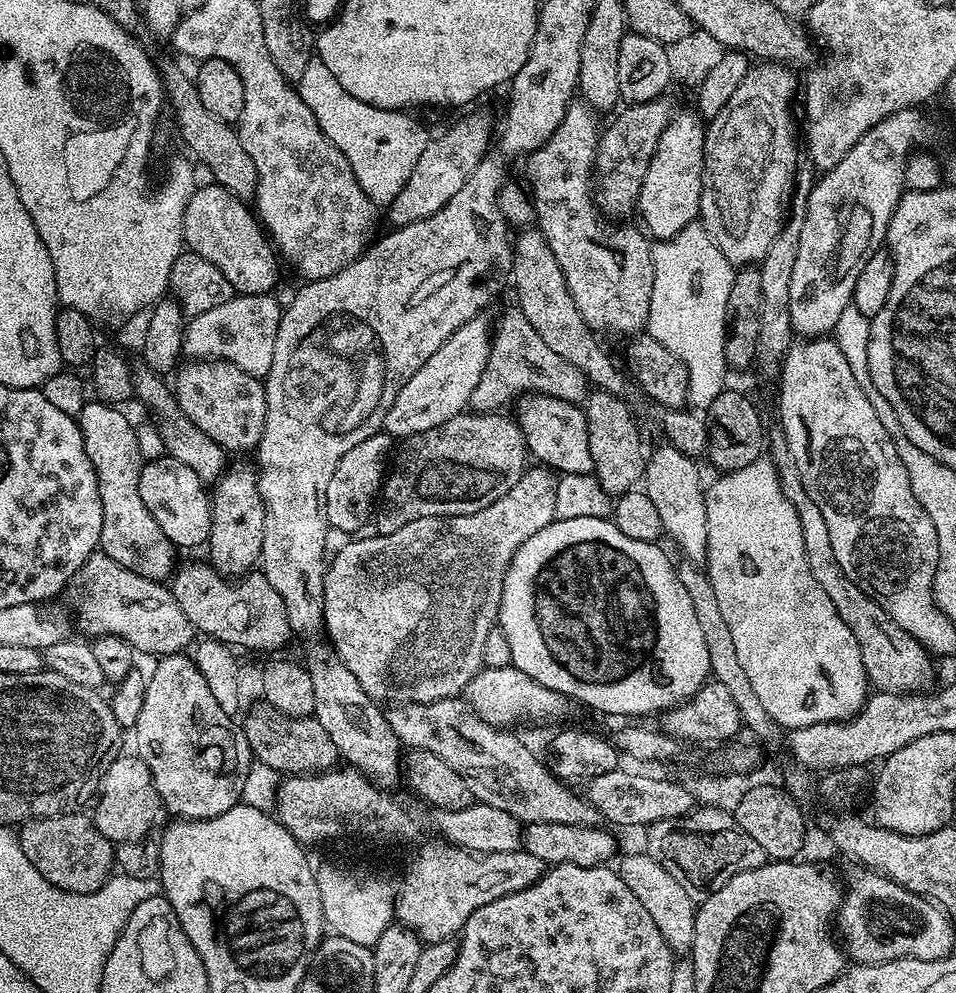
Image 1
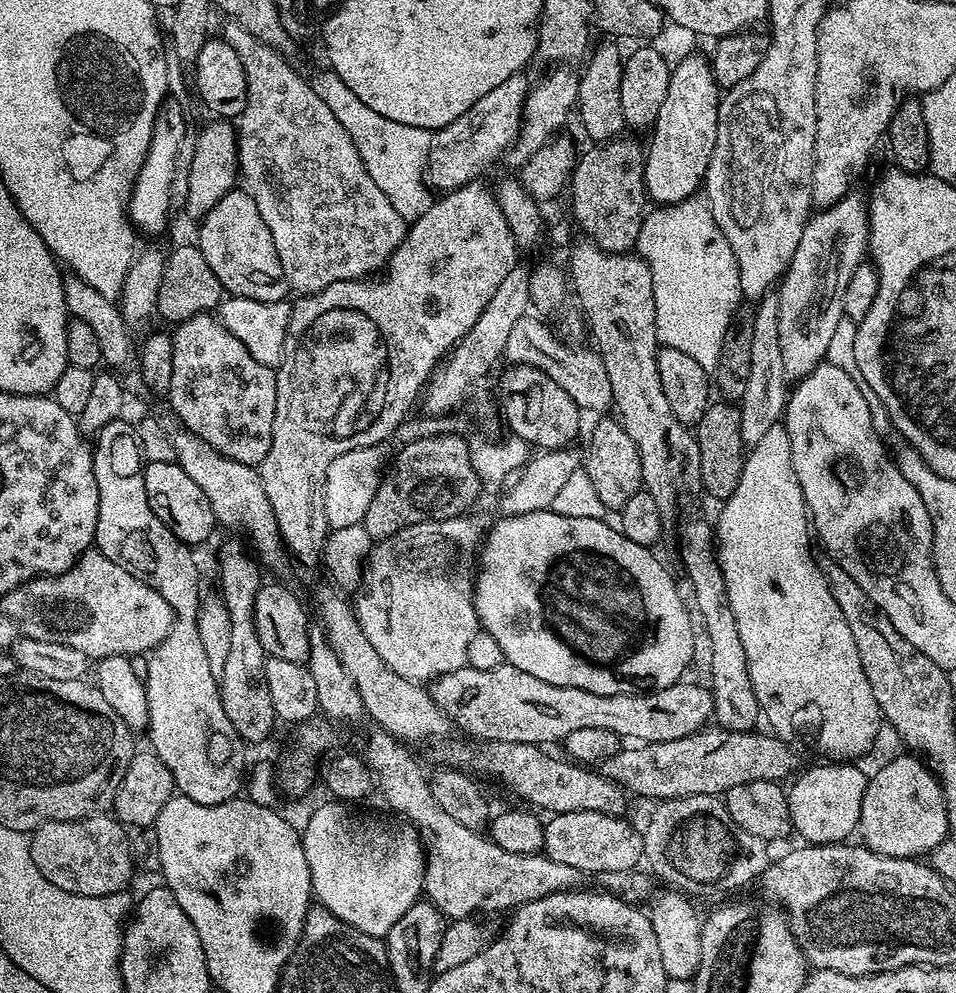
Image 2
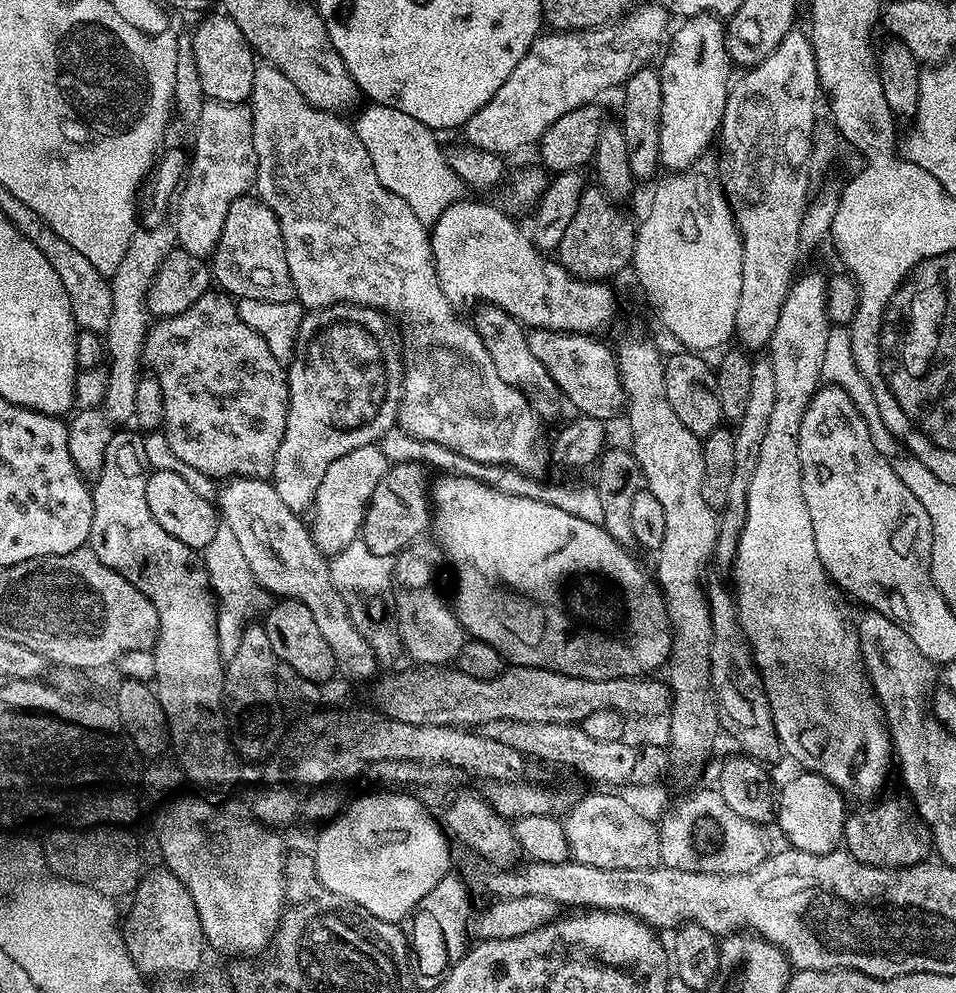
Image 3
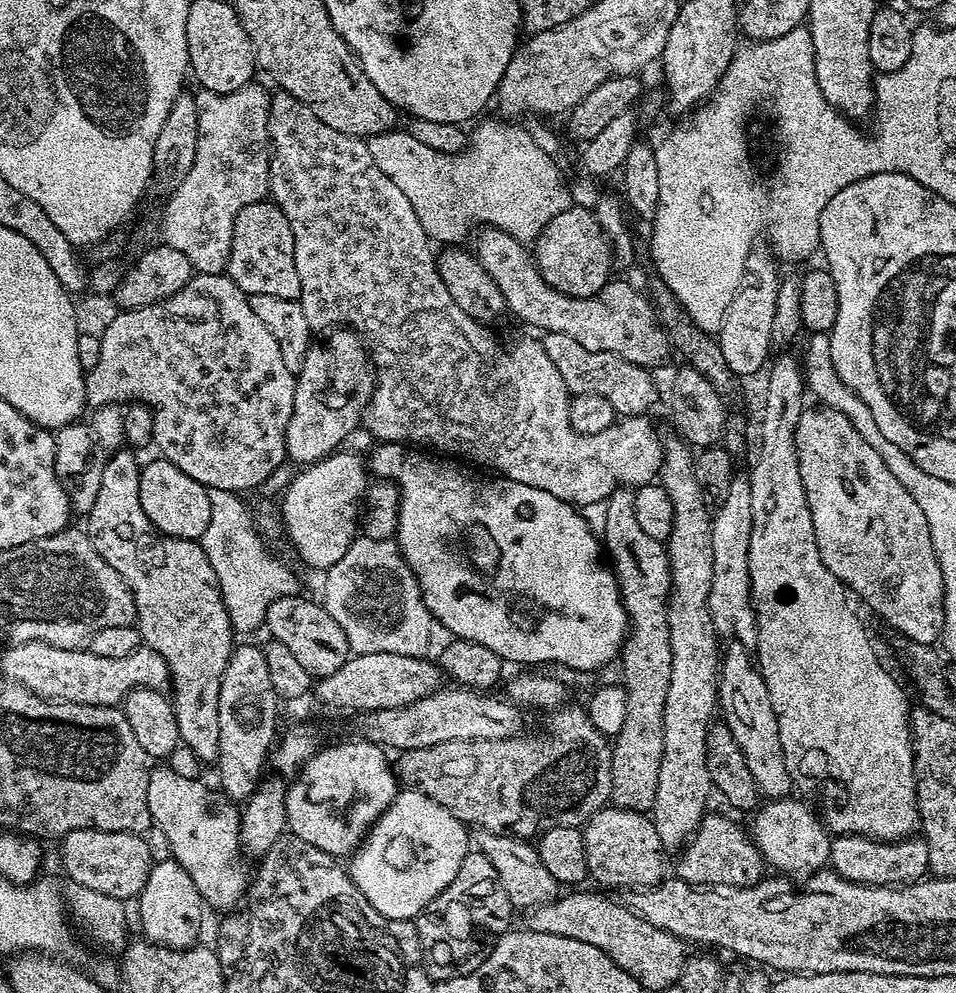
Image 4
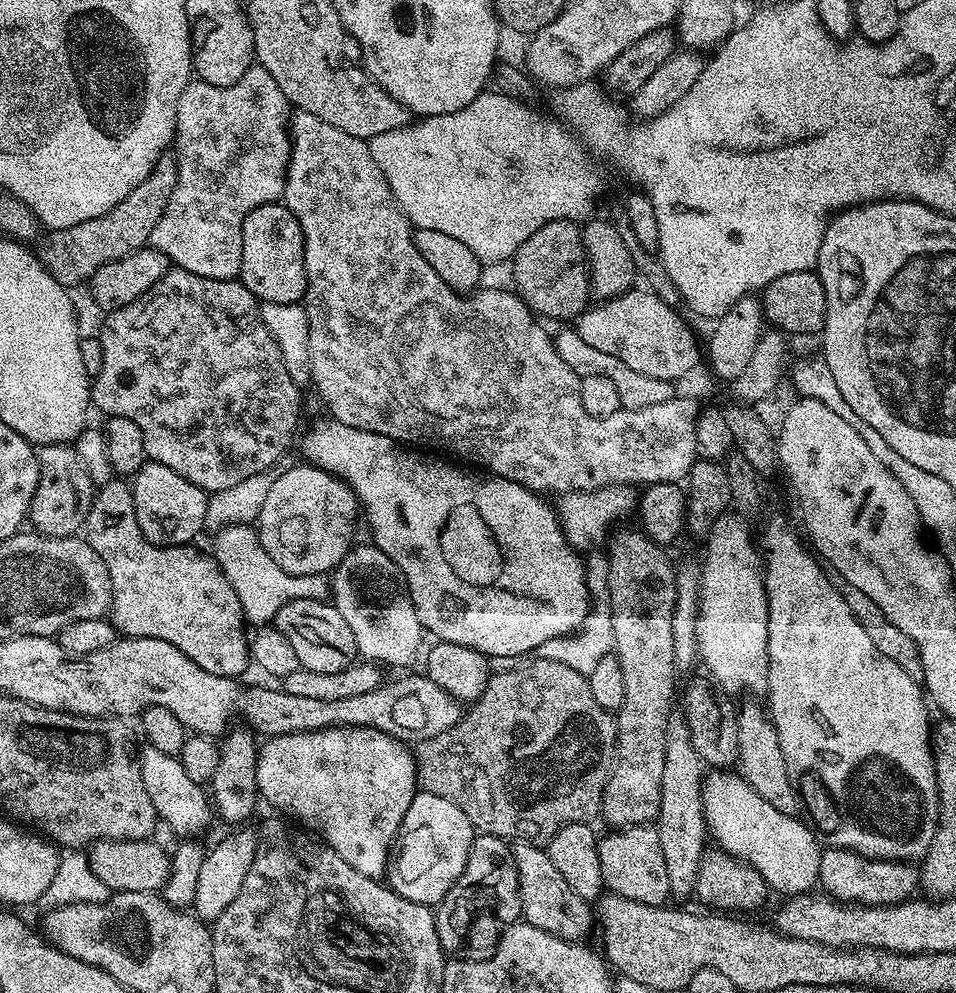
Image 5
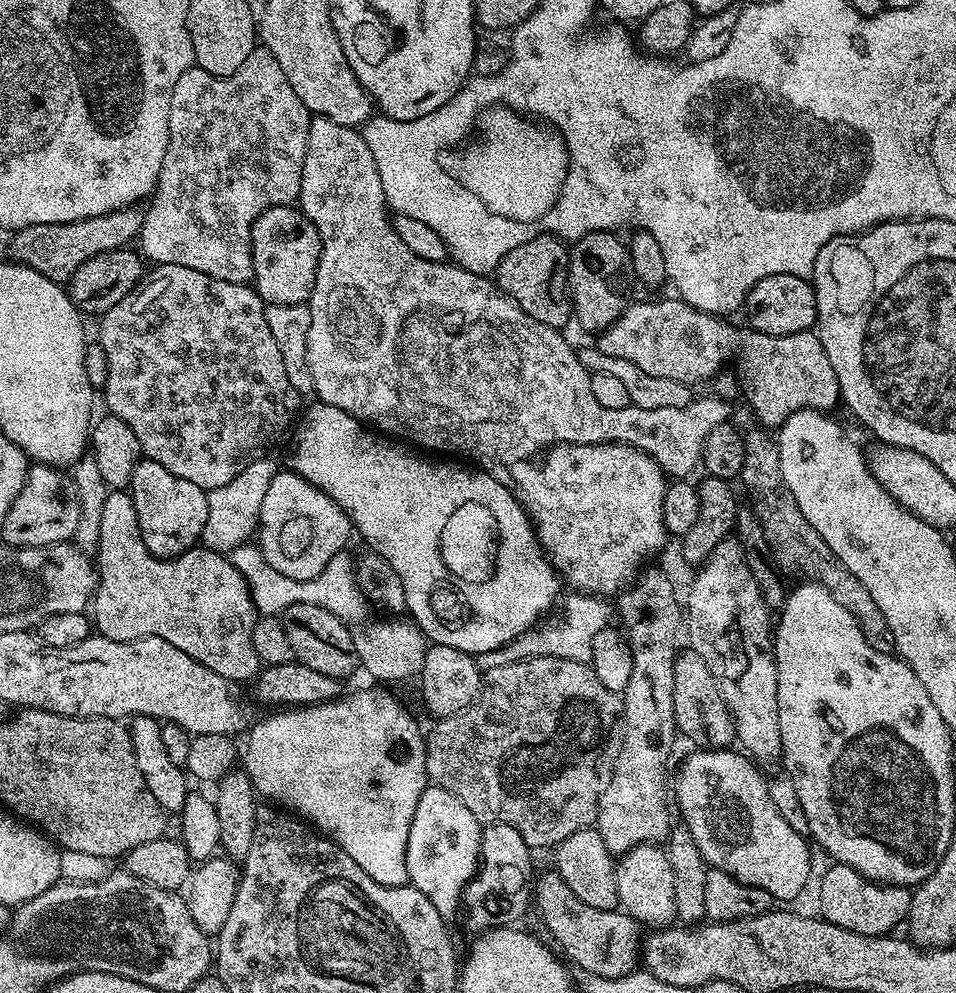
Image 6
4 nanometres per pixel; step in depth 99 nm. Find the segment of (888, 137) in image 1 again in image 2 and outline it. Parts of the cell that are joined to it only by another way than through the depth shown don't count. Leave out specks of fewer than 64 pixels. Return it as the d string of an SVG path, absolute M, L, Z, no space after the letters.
M853 190L851 192L848 192L845 194L845 196L839 200L834 206L830 206L829 208L822 208L816 211L813 211L811 215L809 215L808 221L806 222L806 226L802 230L802 238L798 238L798 250L794 250L794 258L790 262L790 266L788 267L787 272L784 273L782 279L779 281L778 284L778 343L782 346L782 366L786 368L786 378L790 382L795 382L798 380L801 380L802 377L804 377L806 374L810 374L813 372L816 367L819 366L819 364L825 363L826 360L826 350L830 346L830 338L834 335L834 330L838 327L838 322L840 320L845 319L844 315L844 299L846 298L846 286L850 286L850 278L854 274L854 270L856 267L858 267L860 264L865 263L866 257L869 255L868 250L868 201L865 199L865 197L862 195L861 197L858 194L859 191Z

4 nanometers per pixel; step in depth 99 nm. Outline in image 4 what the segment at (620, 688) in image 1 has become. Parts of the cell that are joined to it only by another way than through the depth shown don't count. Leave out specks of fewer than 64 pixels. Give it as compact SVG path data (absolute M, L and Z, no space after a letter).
M380 442L375 446L377 448L366 456L366 464L371 475L381 480L390 480L400 489L400 526L395 535L400 553L404 556L409 570L416 576L421 597L430 614L443 626L449 637L478 642L482 646L487 646L509 665L564 665L574 671L592 674L596 672L595 668L604 668L611 660L613 663L619 657L628 635L628 615L620 597L620 587L616 581L615 571L602 559L601 541L591 532L583 515L573 505L562 502L562 498L554 498L554 494L546 494L546 490L538 490L538 486L526 486L522 482L503 478L483 480L480 476L471 476L466 469L459 468L459 466L464 466L457 463L455 459L448 458L445 459L445 464L439 464L435 460L435 458L437 459L435 455L424 450L417 450L412 446L387 442Z

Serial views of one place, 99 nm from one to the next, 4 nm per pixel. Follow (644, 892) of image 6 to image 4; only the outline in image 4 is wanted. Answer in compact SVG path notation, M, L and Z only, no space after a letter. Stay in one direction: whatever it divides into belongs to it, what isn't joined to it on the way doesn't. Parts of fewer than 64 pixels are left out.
M605 806L582 825L586 846L586 866L589 877L597 880L605 889L628 888L639 890L653 888L665 879L664 856L666 850L654 830L651 819L643 812L631 812L625 808Z

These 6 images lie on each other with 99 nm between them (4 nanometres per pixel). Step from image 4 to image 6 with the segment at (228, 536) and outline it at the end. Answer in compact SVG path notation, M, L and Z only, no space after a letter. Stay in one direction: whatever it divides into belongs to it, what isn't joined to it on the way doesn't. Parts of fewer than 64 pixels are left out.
M252 542L232 549L230 559L246 578L248 592L260 616L279 617L286 609L295 604L322 606L322 610L330 610L344 624L352 629L354 646L360 659L360 668L368 671L376 680L408 680L419 677L424 659L430 644L423 632L415 623L404 620L364 620L368 612L369 601L366 593L357 584L357 565L348 557L347 551L339 552L318 574L309 580L286 578L286 574L278 574L270 562L262 554L262 550Z

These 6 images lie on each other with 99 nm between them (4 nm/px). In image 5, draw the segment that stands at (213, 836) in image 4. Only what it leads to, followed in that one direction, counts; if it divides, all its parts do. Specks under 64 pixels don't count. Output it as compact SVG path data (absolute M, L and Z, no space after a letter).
M145 743L139 749L138 759L142 770L142 786L146 786L146 794L150 794L150 802L154 802L154 810L157 817L170 826L182 838L199 837L199 832L204 832L214 820L214 808L210 803L210 796L207 791L182 766L182 762L170 754L162 754L162 750L154 750L154 746Z

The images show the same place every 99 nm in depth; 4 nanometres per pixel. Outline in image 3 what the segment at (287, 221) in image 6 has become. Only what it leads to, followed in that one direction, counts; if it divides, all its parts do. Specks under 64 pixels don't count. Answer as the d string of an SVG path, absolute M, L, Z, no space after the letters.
M255 195L239 196L226 210L222 232L210 257L210 276L233 298L258 298L266 302L282 302L295 297L290 266L286 266L286 246L280 220Z

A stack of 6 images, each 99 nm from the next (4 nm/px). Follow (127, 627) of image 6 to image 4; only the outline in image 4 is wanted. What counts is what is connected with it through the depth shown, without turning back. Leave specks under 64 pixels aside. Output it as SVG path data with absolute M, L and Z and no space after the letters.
M116 450L105 459L102 487L98 489L98 498L94 506L86 514L86 531L94 550L98 550L98 554L102 554L102 558L106 558L106 562L110 562L110 566L114 566L118 574L122 574L128 589L134 594L135 627L140 629L141 641L158 654L162 654L166 662L170 677L171 701L178 718L181 741L190 746L190 750L194 750L200 761L215 761L220 754L218 730L215 726L192 728L192 716L215 717L218 710L220 679L234 647L232 623L226 614L214 566L210 566L210 558L206 558L199 542L161 536L152 523L144 519L142 502L136 497L142 464L141 461L136 461L135 455L137 456L137 453L132 450Z

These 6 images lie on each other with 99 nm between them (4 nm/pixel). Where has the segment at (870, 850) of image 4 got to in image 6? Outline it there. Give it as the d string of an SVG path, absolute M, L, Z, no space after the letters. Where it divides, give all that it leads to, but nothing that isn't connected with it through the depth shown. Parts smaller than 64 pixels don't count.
M829 863L824 877L820 880L820 912L823 919L834 926L842 926L842 930L854 930L863 936L886 936L897 931L896 927L903 925L908 919L908 911L912 905L912 892L907 888L897 888L894 884L876 884L868 880L858 870L845 864Z

